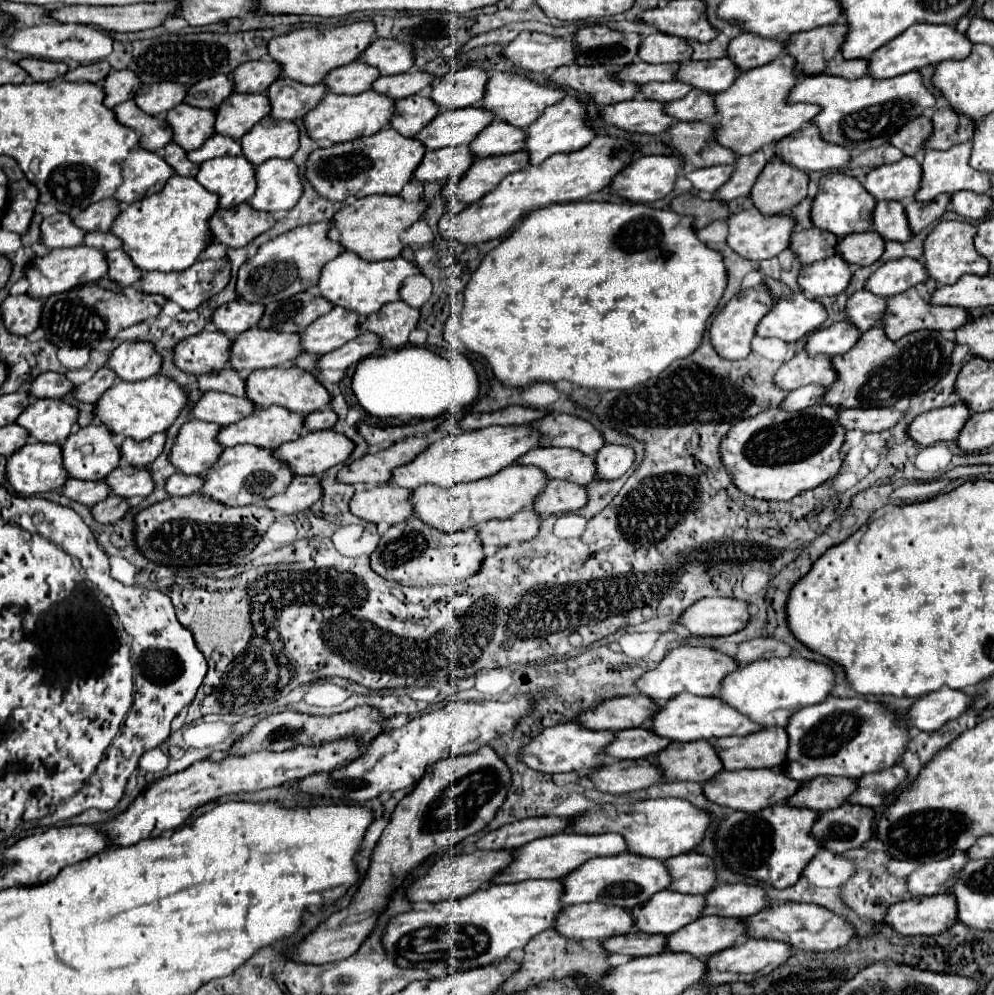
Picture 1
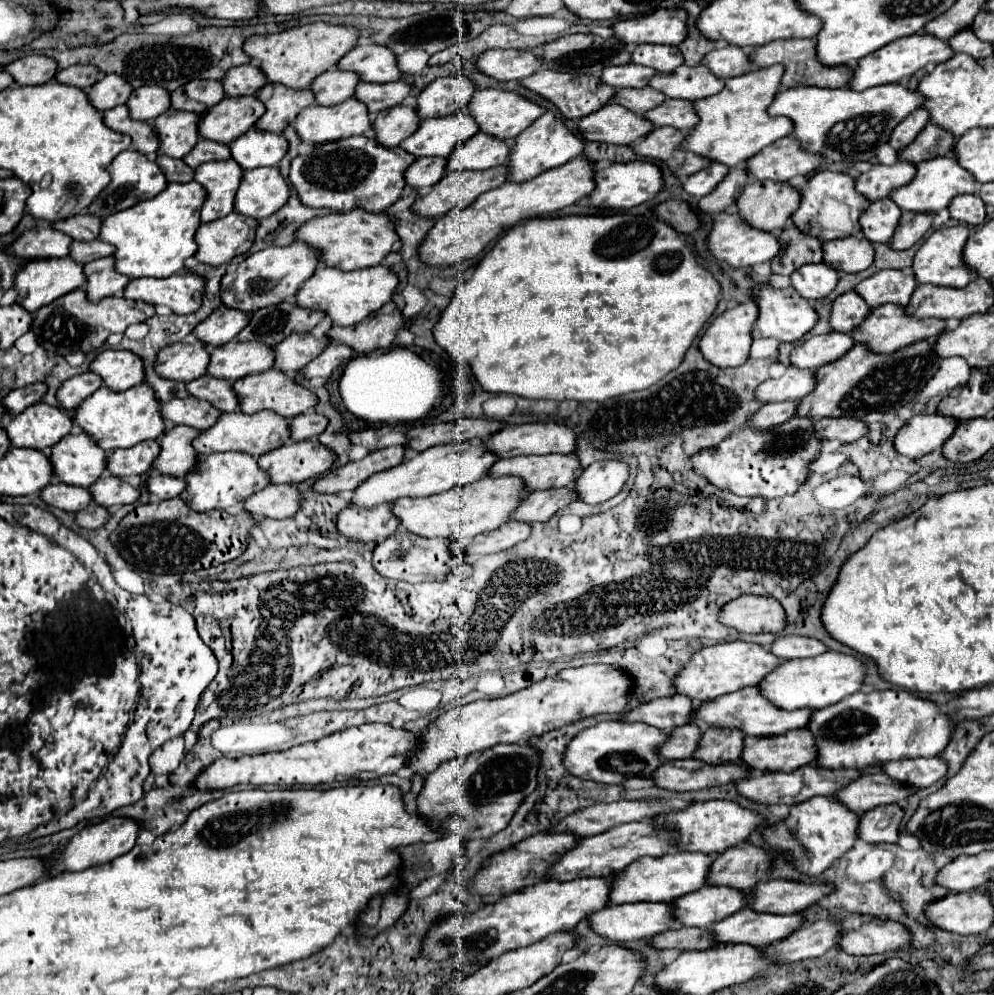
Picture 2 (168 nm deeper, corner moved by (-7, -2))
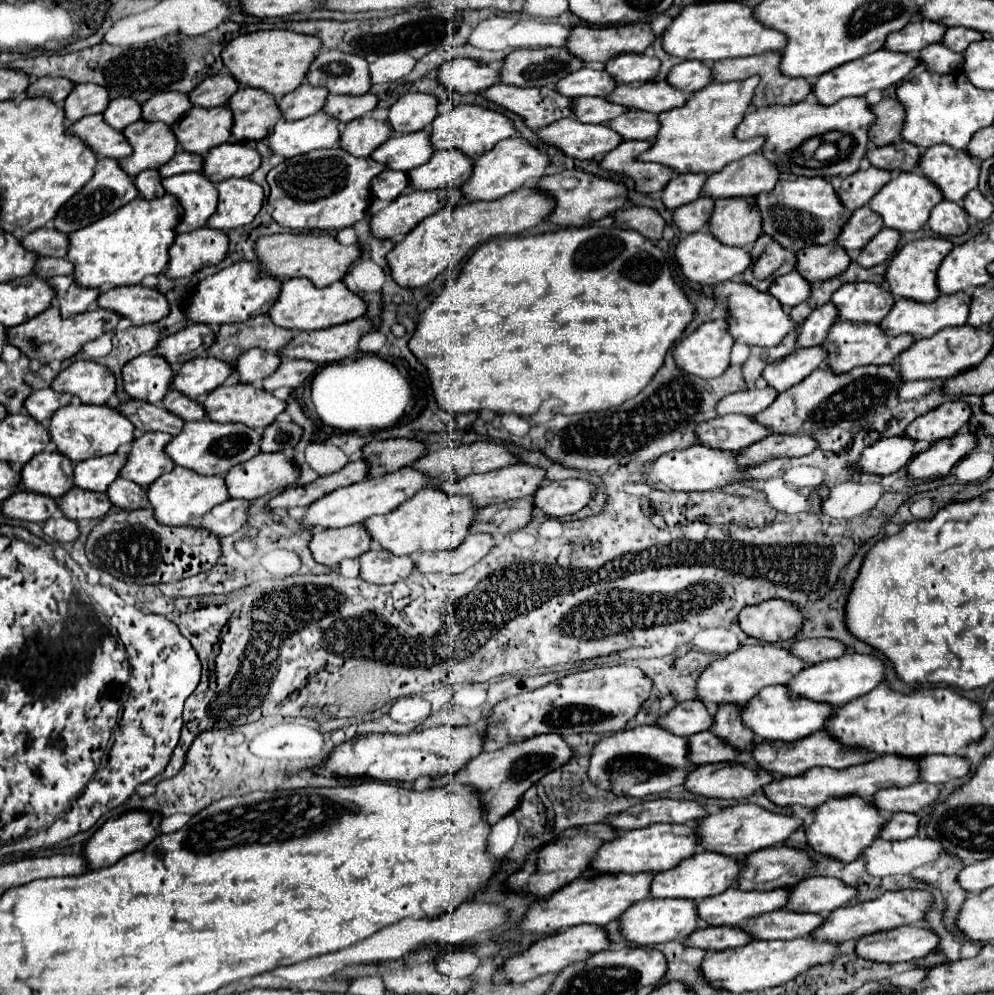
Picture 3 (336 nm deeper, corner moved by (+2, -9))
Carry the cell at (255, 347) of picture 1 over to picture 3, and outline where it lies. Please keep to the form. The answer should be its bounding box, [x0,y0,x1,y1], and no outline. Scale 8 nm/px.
[171,356,233,400]

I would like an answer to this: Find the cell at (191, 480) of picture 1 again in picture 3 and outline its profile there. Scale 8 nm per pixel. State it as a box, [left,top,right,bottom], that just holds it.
[107,478,149,510]

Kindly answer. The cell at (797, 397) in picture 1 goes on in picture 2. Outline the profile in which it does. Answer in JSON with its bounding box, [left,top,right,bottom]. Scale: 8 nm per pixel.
[750,401,798,429]

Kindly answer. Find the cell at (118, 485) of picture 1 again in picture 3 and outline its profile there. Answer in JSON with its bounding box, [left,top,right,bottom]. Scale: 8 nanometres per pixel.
[57,488,111,520]

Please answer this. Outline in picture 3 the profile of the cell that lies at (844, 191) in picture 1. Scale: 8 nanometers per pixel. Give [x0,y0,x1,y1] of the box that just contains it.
[755,178,851,252]

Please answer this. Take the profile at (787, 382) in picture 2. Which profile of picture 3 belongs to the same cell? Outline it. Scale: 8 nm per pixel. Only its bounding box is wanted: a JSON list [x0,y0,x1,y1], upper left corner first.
[717,386,777,416]

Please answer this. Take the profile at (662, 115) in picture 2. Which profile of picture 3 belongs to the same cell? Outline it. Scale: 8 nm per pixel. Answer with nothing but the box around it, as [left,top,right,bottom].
[609,110,659,142]

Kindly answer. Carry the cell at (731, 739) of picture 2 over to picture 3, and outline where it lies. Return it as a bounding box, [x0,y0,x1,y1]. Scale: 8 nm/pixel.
[711,704,755,752]

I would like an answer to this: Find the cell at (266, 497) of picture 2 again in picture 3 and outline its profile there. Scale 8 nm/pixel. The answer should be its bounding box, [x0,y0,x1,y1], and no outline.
[195,500,247,536]

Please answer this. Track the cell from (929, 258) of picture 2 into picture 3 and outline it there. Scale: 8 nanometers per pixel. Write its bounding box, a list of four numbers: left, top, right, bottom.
[885,238,953,302]

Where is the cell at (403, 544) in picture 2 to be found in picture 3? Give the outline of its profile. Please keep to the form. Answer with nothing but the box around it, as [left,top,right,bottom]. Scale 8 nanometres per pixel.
[359,548,415,584]

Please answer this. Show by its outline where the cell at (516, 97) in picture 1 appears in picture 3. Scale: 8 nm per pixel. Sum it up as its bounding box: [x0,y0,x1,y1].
[431,104,515,160]

